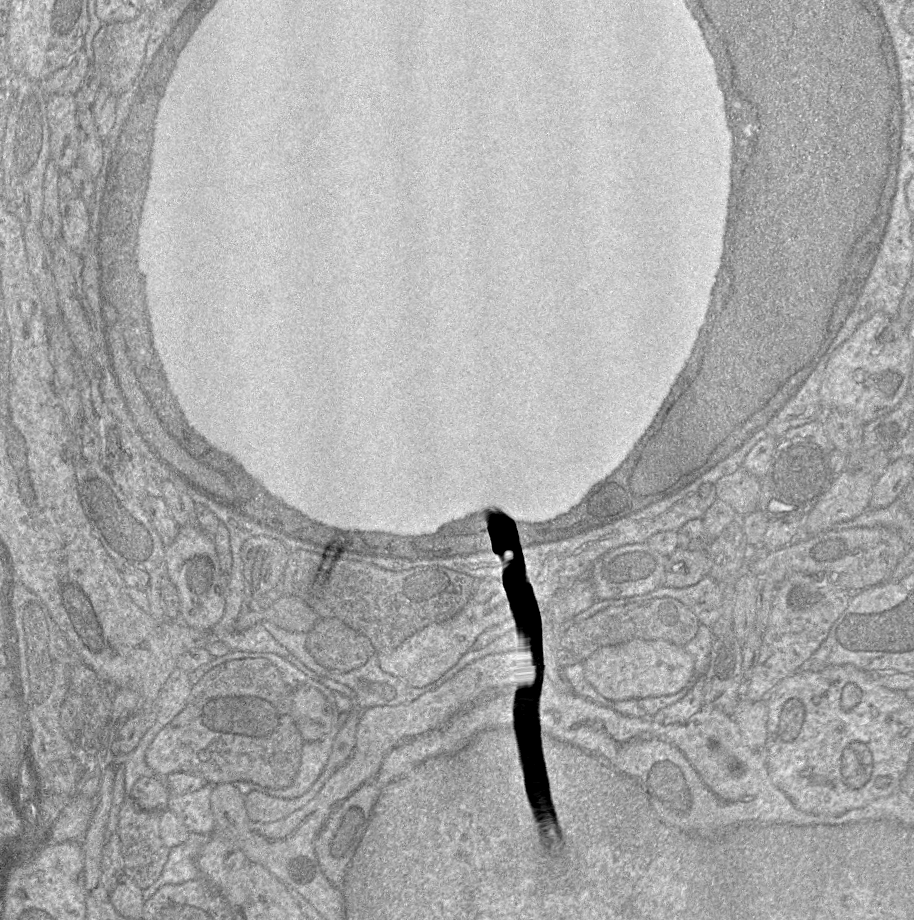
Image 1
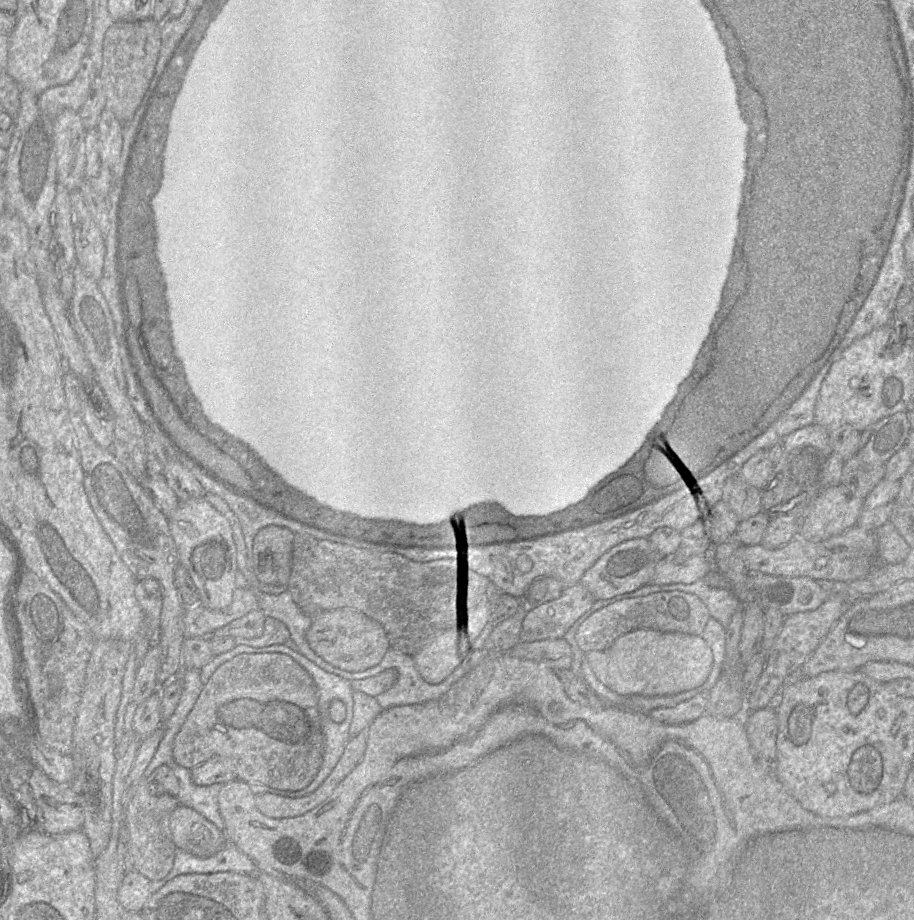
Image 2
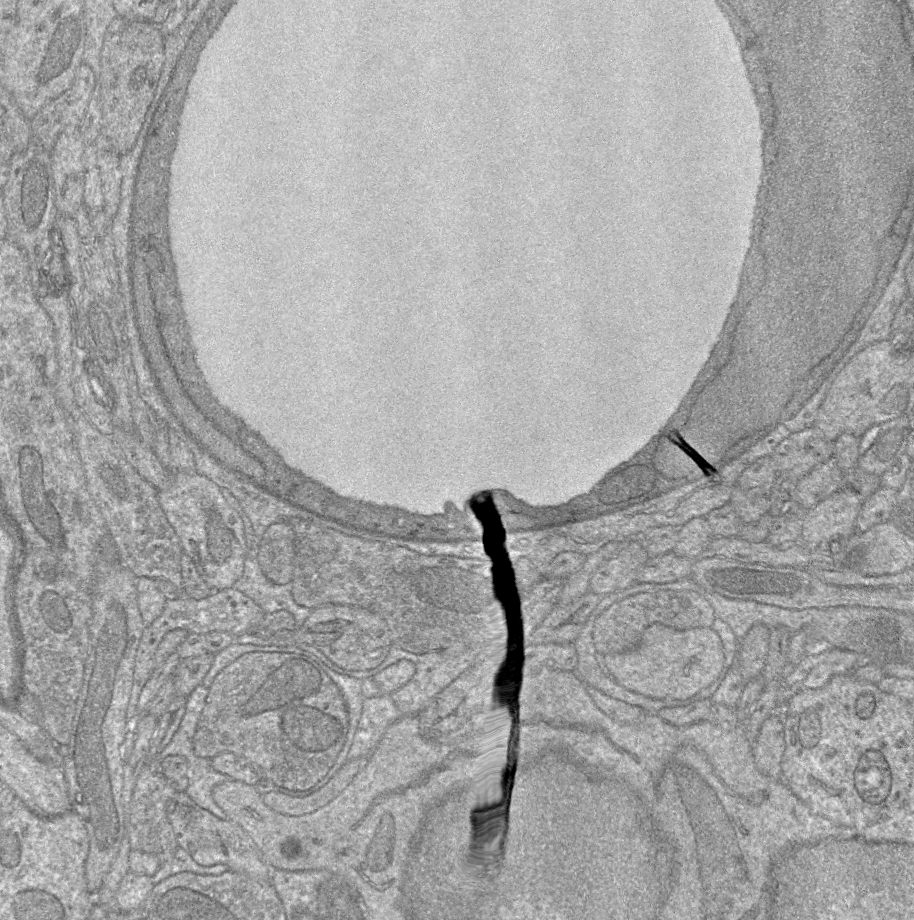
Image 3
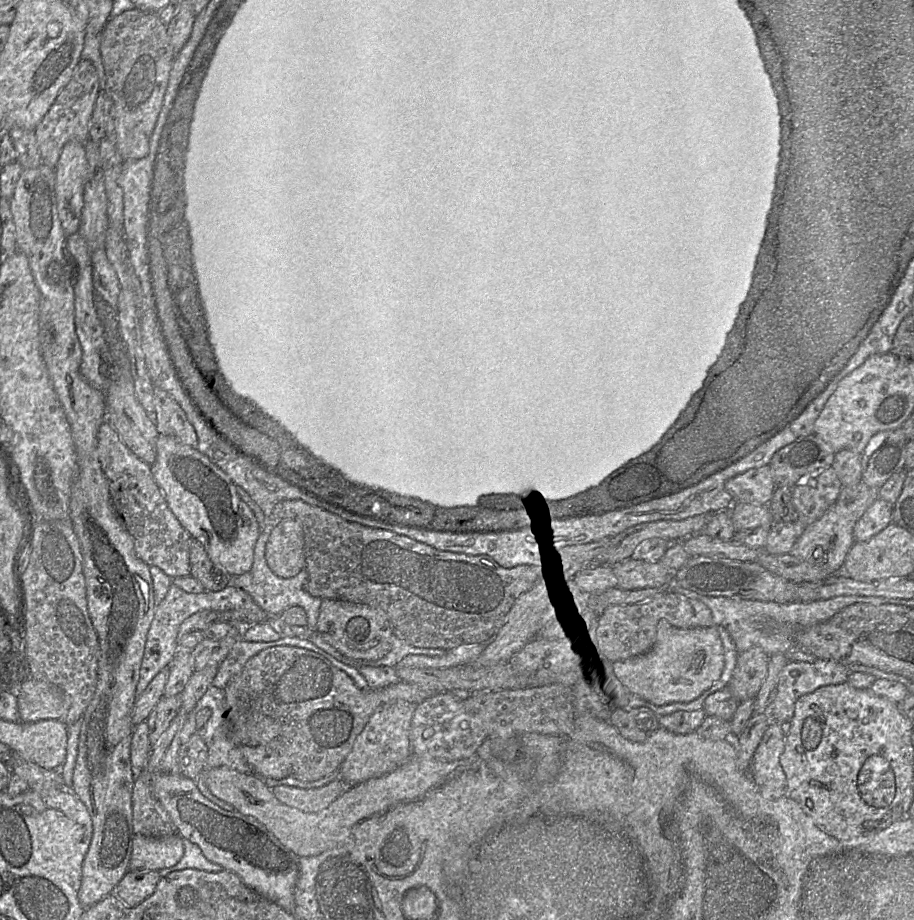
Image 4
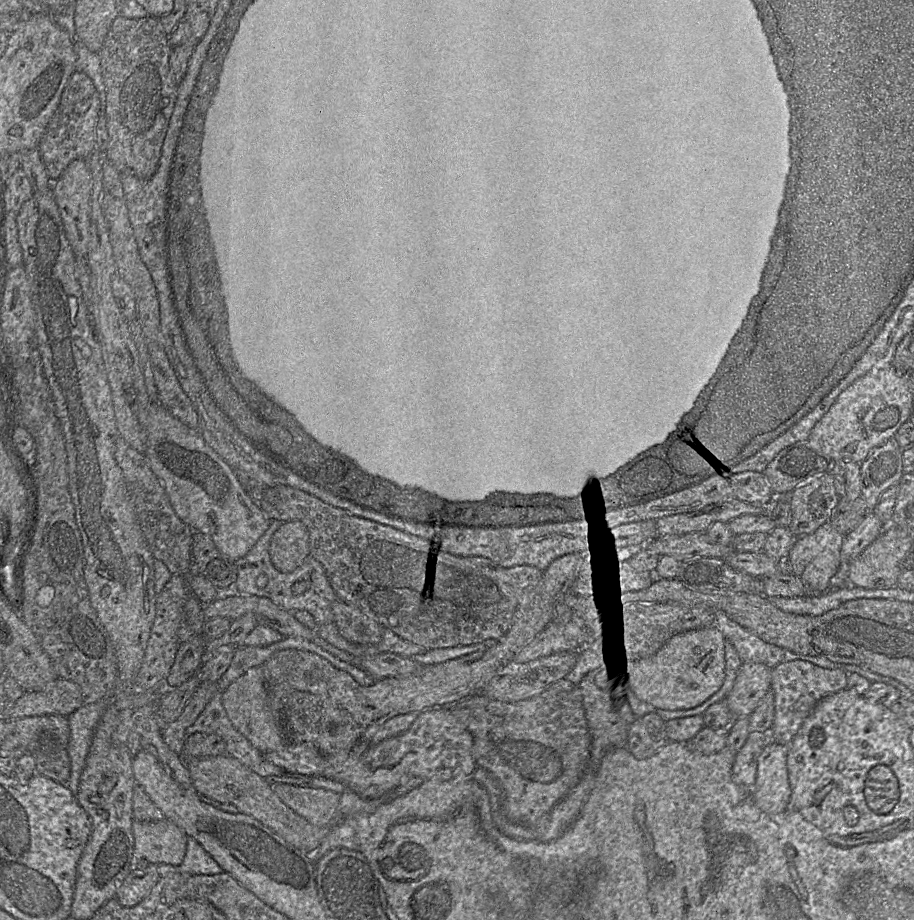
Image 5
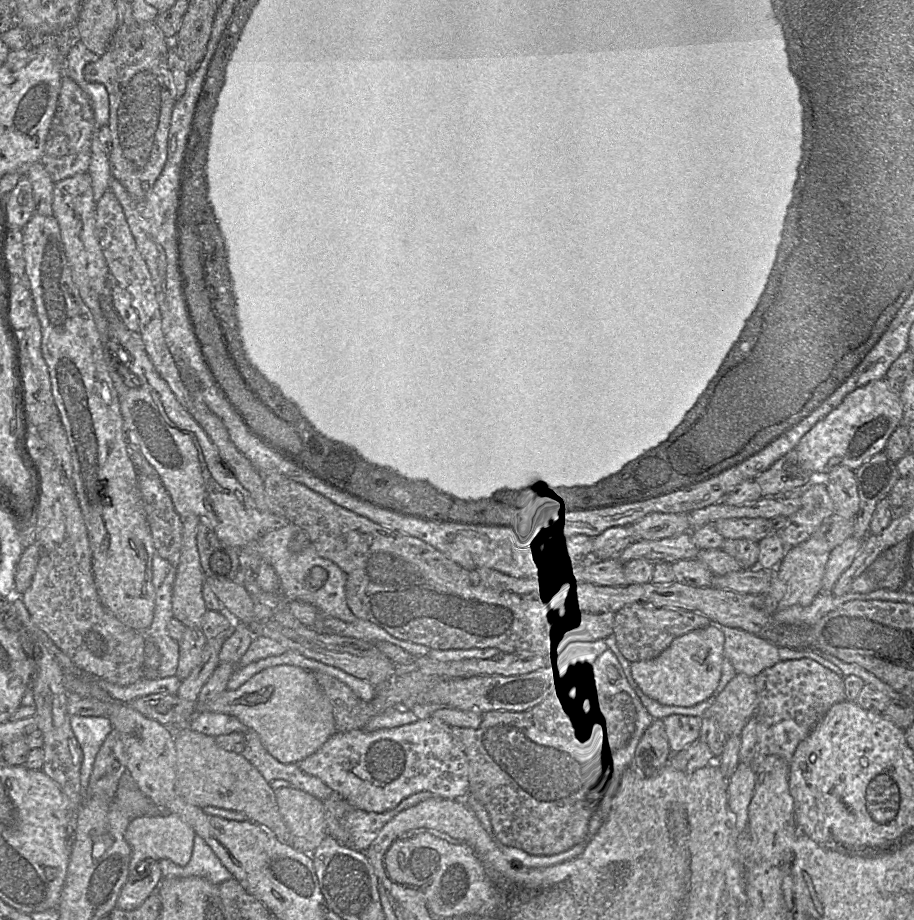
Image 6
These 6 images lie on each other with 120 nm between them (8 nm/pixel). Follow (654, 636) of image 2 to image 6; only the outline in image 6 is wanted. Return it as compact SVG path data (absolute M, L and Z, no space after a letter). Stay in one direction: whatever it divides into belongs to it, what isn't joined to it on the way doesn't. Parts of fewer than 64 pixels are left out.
M711 624L676 638L657 659L631 664L631 674L642 692L657 704L688 708L708 700L722 676L724 633Z

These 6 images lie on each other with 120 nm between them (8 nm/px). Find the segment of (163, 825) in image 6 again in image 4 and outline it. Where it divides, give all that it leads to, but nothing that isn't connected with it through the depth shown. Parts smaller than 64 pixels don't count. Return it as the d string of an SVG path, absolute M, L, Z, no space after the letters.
M177 833L159 838L134 834L128 869L159 871L175 865L182 855L183 838Z

